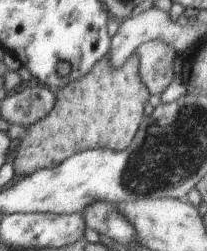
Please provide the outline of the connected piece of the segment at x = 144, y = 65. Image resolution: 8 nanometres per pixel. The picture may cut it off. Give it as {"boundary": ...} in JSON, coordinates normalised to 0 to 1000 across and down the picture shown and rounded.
{"boundary":[[[734,159],[681,179],[657,203],[671,219],[671,299],[720,371],[739,378],[778,378],[826,323],[836,323],[836,235],[855,227],[855,203],[826,179],[787,171],[773,159]]]}

